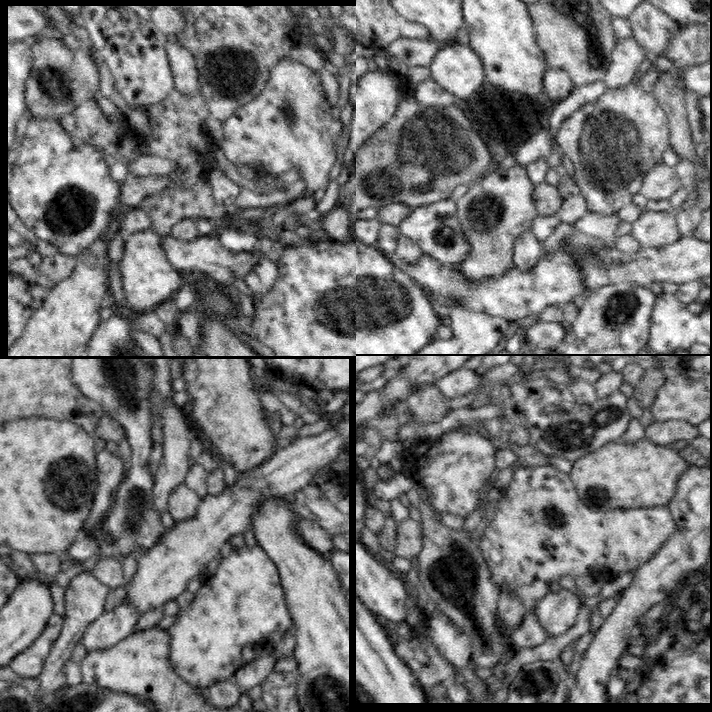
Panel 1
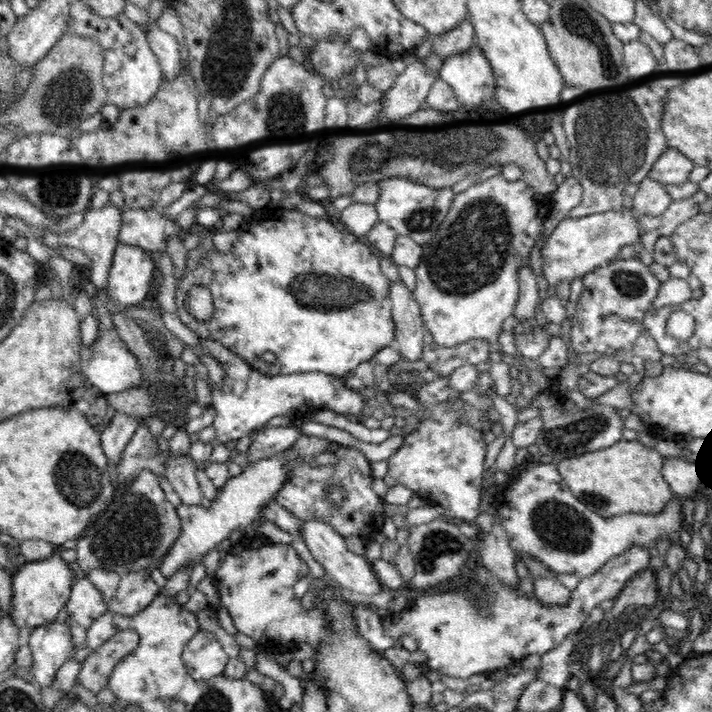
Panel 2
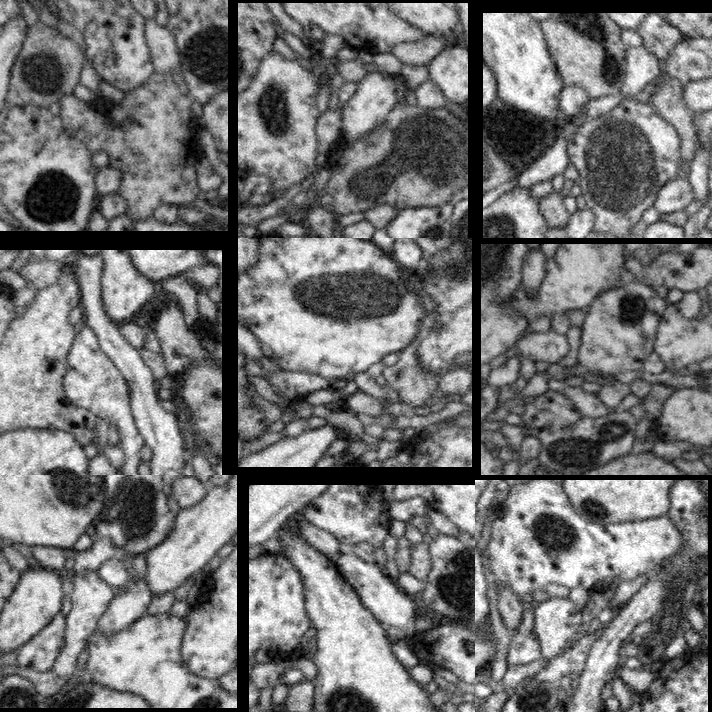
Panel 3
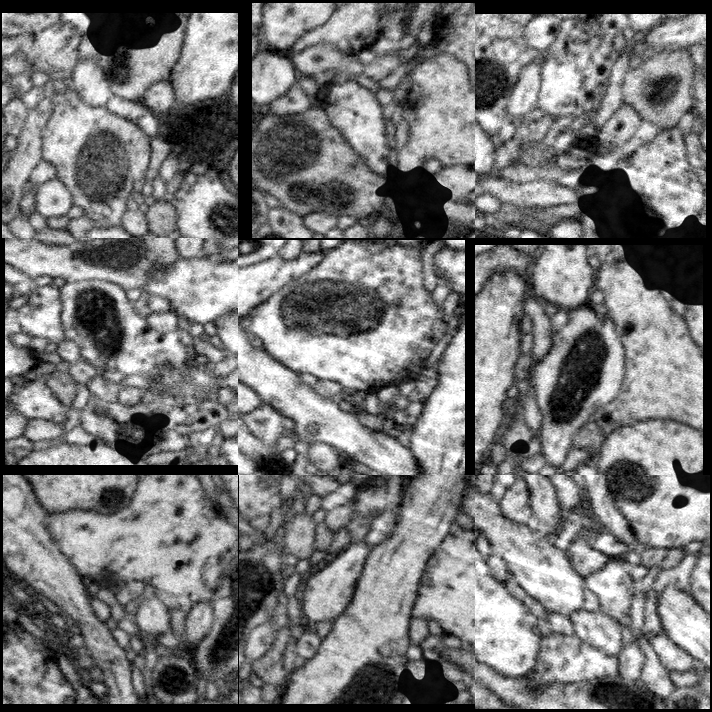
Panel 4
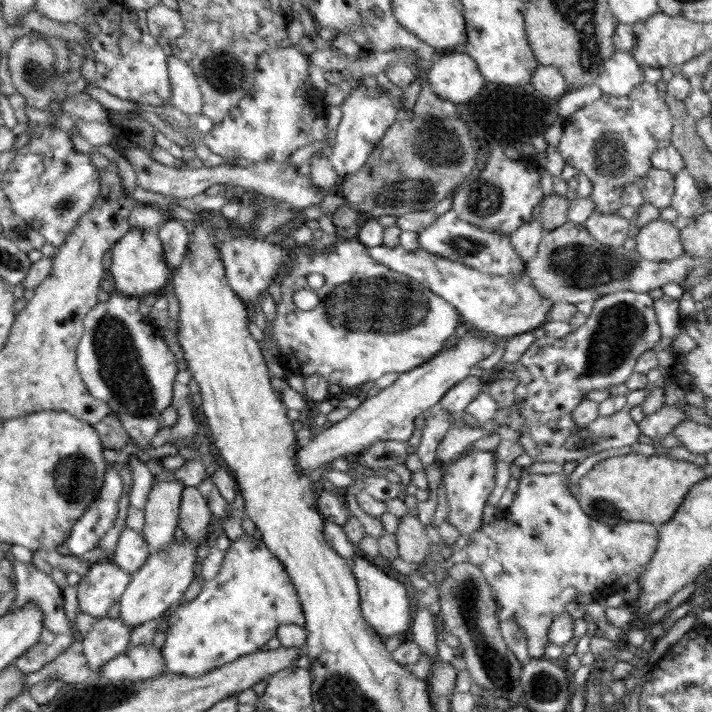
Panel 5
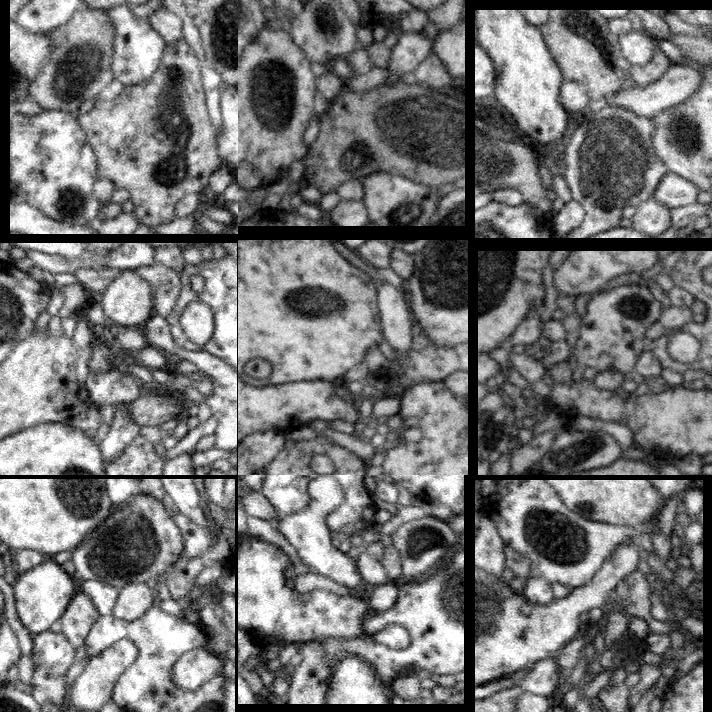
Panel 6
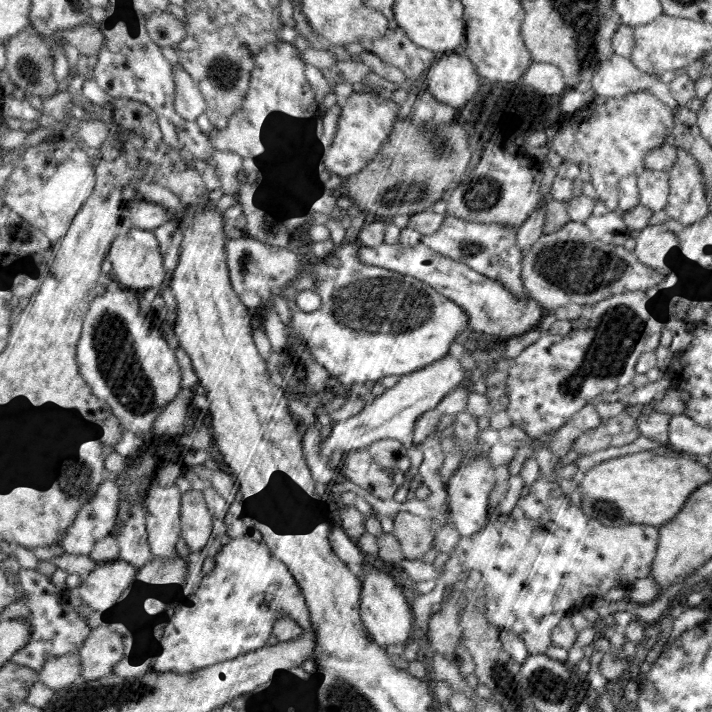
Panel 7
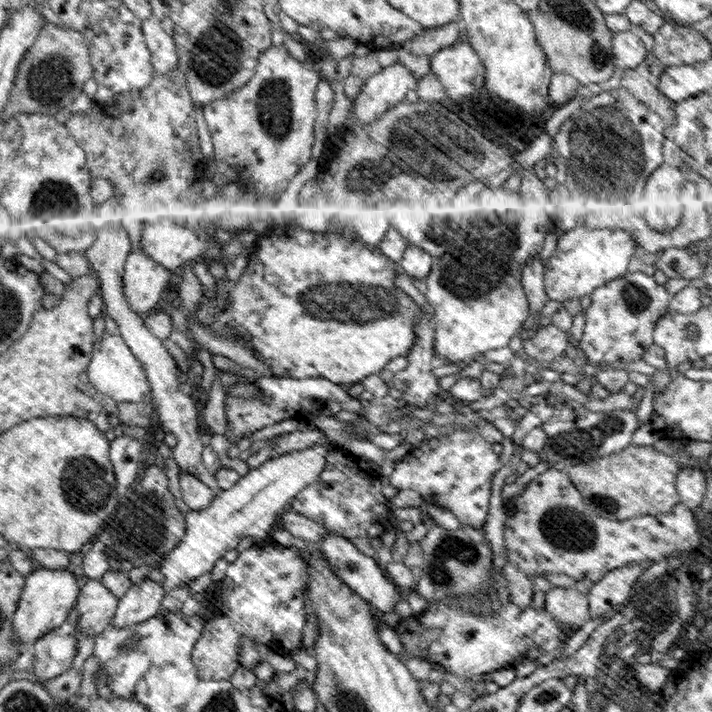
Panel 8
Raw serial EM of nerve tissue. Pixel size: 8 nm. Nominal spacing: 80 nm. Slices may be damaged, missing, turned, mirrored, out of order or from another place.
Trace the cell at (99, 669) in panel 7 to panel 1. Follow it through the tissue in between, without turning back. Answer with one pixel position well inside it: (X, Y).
(108, 631)

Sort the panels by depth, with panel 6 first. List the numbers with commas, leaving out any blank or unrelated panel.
6, 2, 8, 3, 1, 4, 5, 7

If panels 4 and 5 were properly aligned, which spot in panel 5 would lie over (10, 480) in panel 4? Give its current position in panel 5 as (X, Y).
(703, 489)

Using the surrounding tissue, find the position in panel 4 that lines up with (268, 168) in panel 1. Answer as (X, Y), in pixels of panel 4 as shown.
(465, 165)

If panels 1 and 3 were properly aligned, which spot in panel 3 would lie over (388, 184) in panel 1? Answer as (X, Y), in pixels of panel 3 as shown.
(383, 190)

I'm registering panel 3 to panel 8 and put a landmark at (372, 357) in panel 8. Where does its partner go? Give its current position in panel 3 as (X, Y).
(362, 349)

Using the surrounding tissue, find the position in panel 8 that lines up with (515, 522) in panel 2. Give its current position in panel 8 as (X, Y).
(523, 526)

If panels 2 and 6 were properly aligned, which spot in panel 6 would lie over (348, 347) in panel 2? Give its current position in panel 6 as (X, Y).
(342, 356)

